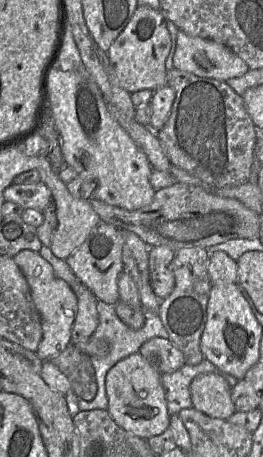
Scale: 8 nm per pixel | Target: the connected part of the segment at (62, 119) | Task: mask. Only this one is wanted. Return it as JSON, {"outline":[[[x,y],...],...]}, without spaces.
{"outline":[[[55,62],[48,79],[50,111],[61,136],[61,148],[65,165],[76,170],[78,177],[96,183],[93,197],[126,210],[139,210],[149,205],[156,191],[151,185],[153,168],[144,152],[135,144],[129,134],[119,125],[108,111],[102,91],[85,70],[63,71]]]}

